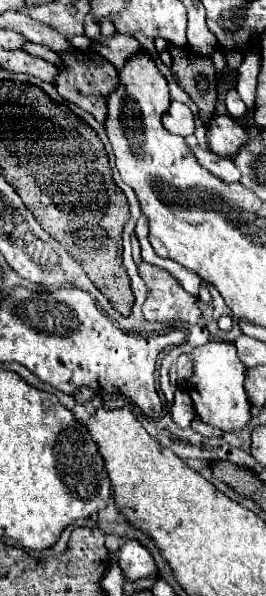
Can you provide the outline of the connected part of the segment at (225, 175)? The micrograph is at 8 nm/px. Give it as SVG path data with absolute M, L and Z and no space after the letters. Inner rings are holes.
M195 148L193 150L195 158L199 160L199 164L203 168L207 168L213 176L217 178L223 178L223 182L239 182L239 168L233 164L231 158L223 158L223 156L217 156L213 154L211 150L201 150L201 148Z

